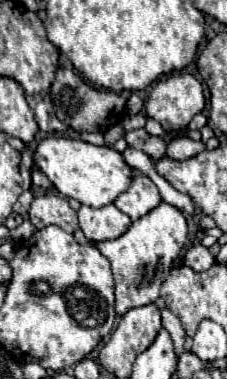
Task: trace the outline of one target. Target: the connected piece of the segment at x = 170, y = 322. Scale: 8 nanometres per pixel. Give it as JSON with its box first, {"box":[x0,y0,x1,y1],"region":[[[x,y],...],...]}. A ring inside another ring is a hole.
{"box":[162,312,186,356],"region":[[[164,312],[162,314],[162,326],[170,332],[172,340],[174,340],[174,348],[176,348],[176,354],[180,356],[184,352],[184,342],[186,342],[186,332],[182,328],[182,322],[178,320],[178,316],[174,316],[172,312]]]}

